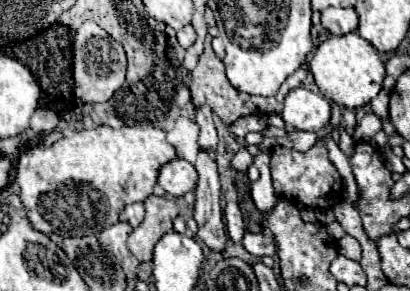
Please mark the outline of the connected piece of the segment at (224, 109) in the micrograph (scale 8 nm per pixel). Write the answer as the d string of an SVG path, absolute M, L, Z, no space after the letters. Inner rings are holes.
M206 36L204 54L202 54L200 60L198 60L198 66L192 70L190 92L192 92L194 104L208 104L208 106L218 114L218 118L220 118L224 124L232 124L232 122L236 122L238 118L248 116L248 114L260 114L260 116L262 116L262 114L272 114L272 112L280 114L280 112L282 112L282 104L284 104L286 94L288 94L290 90L298 88L298 86L304 82L304 78L306 78L306 70L304 70L304 68L296 70L296 72L284 82L284 86L280 88L280 100L278 100L278 96L262 98L262 96L250 96L250 94L246 96L246 94L240 94L240 92L230 84L230 80L226 78L224 64L222 64L222 60L216 58L216 54L212 52L210 42L212 42L212 36Z

